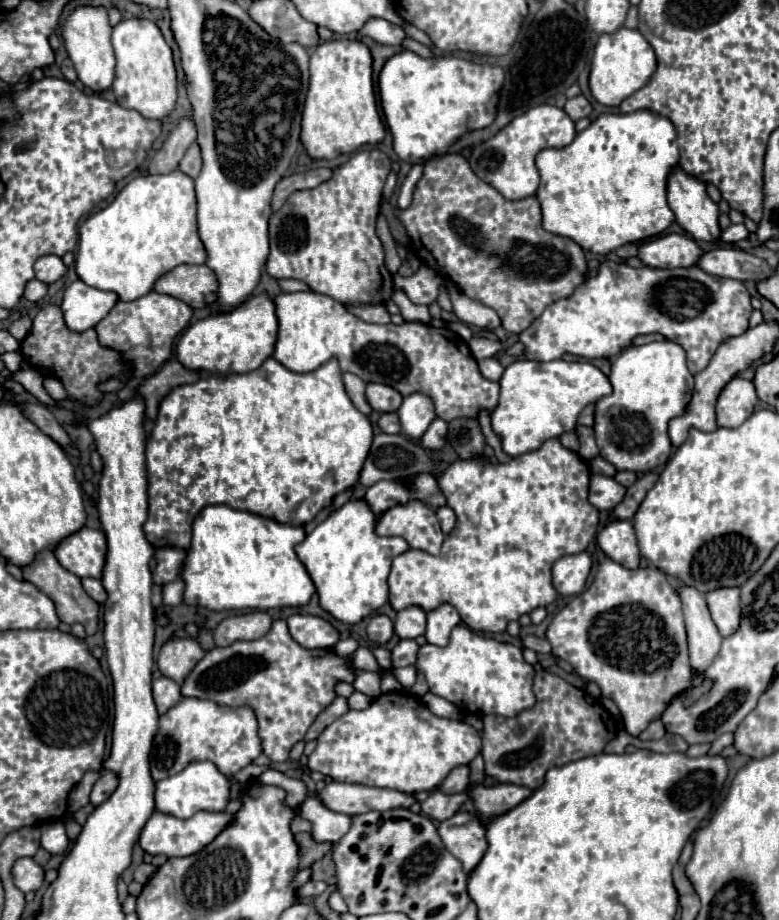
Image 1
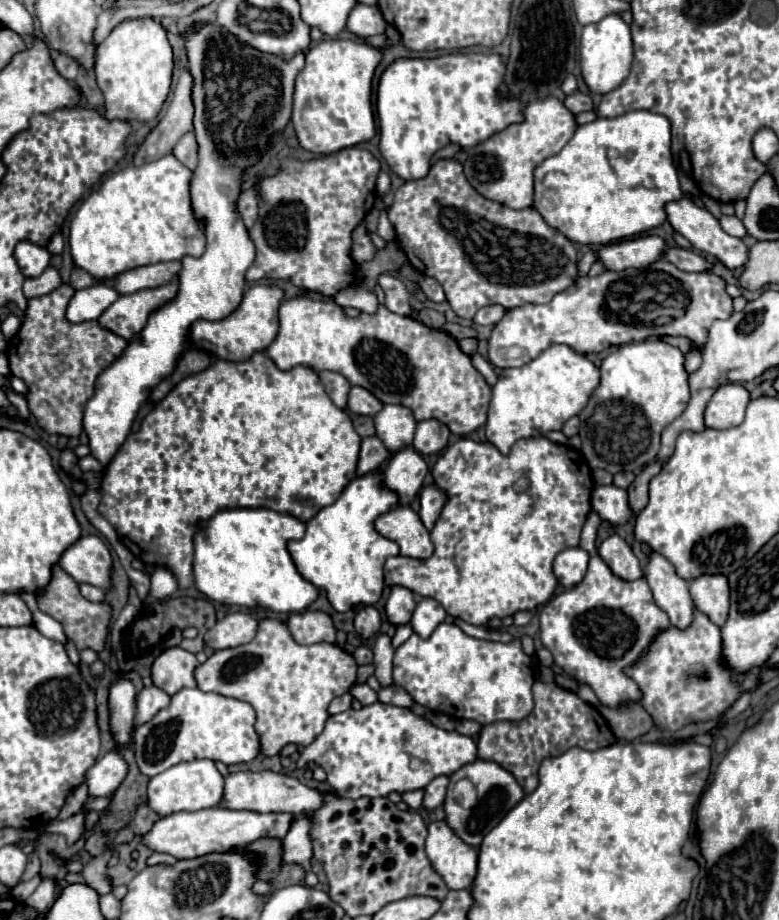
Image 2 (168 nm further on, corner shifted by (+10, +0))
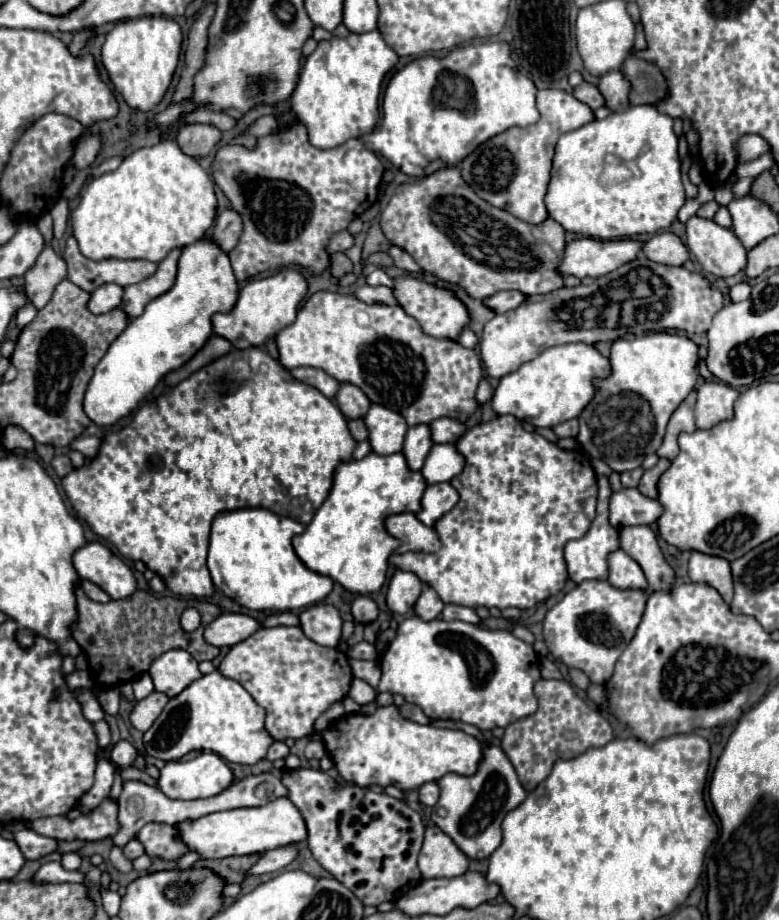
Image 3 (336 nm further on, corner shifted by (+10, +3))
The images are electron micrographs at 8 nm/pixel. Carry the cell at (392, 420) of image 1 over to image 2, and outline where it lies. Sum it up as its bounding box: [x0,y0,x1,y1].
[353,416,375,438]

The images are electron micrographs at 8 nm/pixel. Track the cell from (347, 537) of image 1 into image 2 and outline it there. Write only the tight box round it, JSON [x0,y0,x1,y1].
[289,472,399,612]

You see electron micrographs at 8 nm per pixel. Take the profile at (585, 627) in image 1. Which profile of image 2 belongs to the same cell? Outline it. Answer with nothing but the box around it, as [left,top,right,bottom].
[539,512,671,708]

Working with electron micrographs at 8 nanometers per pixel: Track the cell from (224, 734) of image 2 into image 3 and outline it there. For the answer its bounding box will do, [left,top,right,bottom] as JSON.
[143,671,275,765]

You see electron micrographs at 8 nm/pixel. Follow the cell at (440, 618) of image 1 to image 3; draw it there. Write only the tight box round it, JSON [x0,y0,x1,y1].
[415,585,445,621]

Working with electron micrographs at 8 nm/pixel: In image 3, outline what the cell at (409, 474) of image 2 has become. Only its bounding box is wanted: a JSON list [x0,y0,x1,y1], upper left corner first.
[403,423,433,471]

